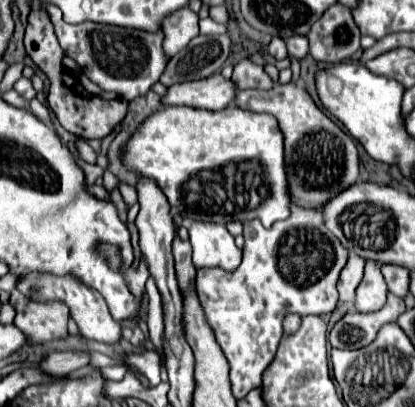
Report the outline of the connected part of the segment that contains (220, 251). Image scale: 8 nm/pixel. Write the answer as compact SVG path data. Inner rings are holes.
M192 222L190 244L194 252L194 266L218 266L222 270L236 270L242 260L242 250L234 244L234 236L224 224L216 222Z

